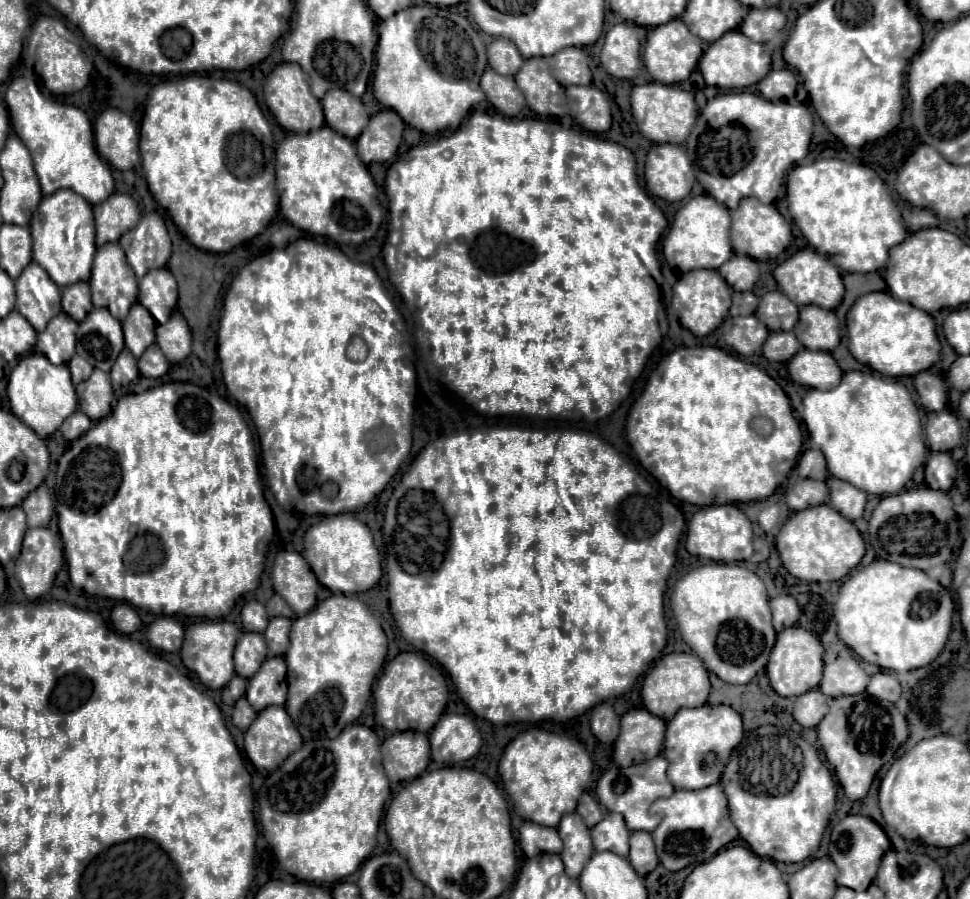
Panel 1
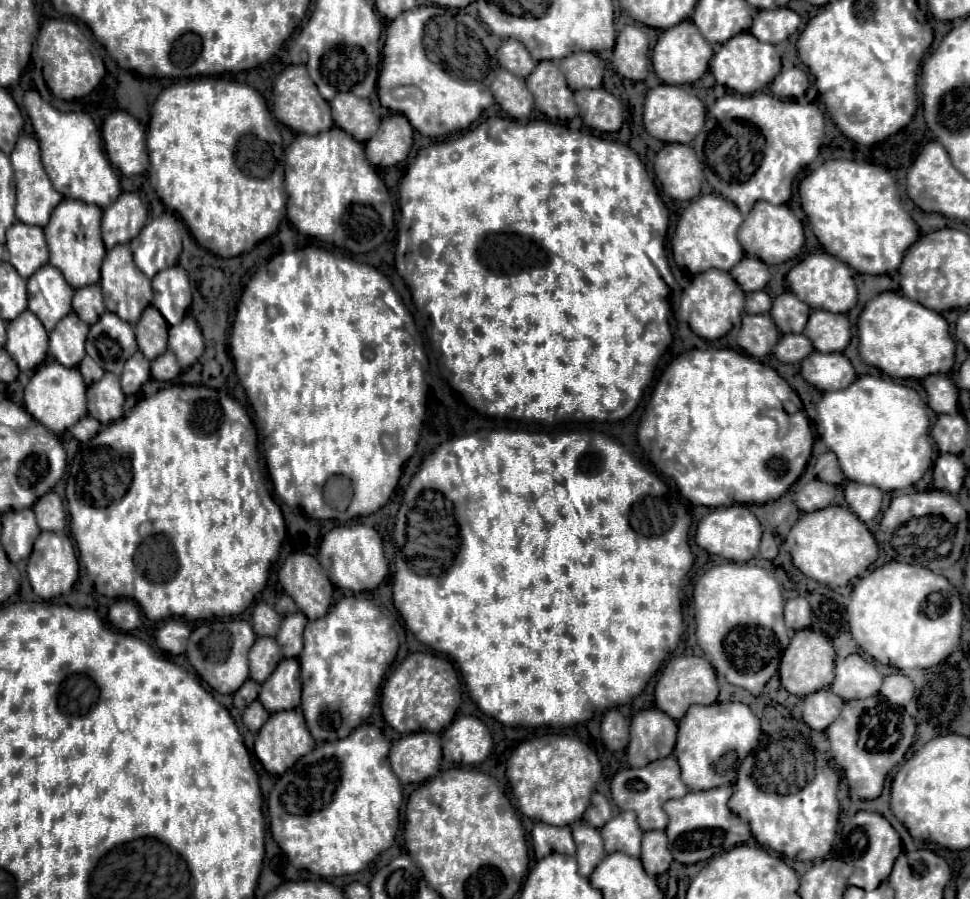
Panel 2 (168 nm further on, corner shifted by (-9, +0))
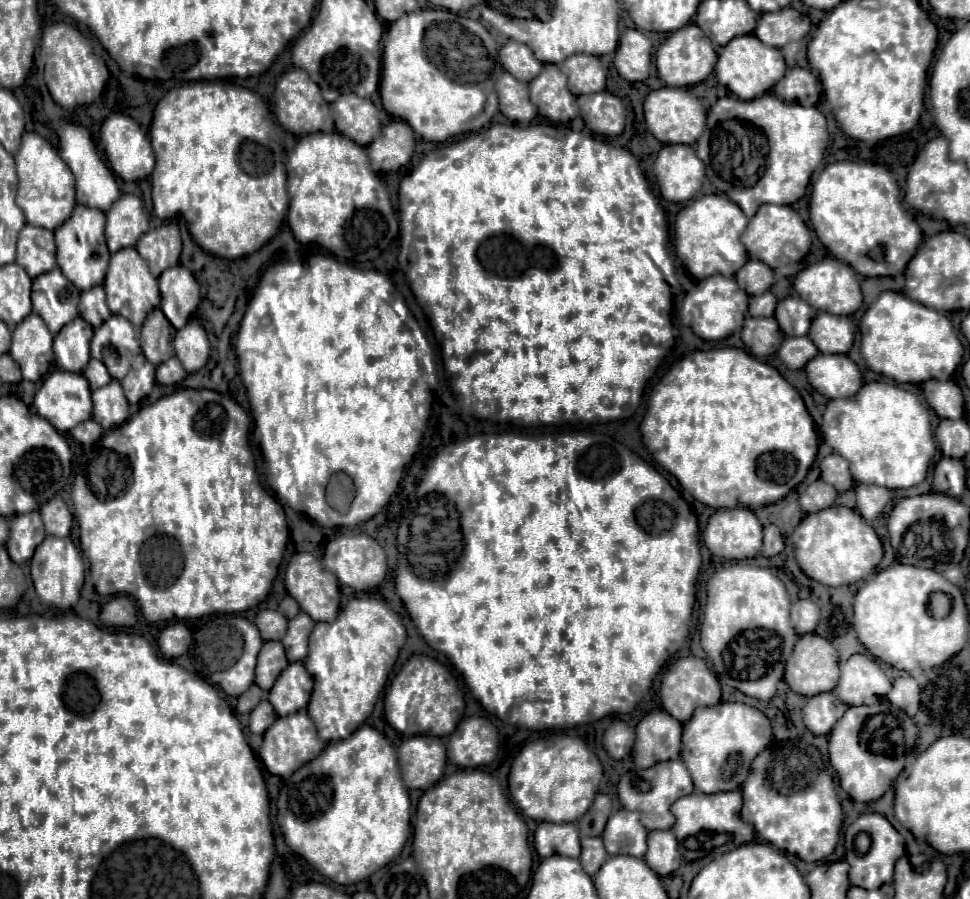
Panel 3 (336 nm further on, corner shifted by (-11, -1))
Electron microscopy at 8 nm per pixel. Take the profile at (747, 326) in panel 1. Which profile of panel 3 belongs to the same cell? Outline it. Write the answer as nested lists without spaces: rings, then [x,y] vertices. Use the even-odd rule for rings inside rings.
[[[747,316],[741,332],[741,340],[753,356],[763,358],[763,356],[771,356],[781,346],[785,336],[775,318]]]

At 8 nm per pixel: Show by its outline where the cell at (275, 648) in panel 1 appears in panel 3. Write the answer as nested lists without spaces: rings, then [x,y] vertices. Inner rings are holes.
[[[299,612],[295,618],[289,620],[287,636],[281,640],[289,662],[301,662],[307,656],[307,638],[311,634],[313,624],[315,622],[305,612]]]

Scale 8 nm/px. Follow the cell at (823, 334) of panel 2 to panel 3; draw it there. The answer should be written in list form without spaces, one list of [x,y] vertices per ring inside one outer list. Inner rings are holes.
[[[819,312],[811,324],[809,338],[823,354],[845,354],[853,346],[853,328],[847,316]]]

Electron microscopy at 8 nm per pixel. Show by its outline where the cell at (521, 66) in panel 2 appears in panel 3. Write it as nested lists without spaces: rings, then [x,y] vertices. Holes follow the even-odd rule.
[[[509,40],[499,50],[499,62],[509,74],[513,74],[517,80],[523,80],[523,82],[533,80],[541,72],[541,62],[535,60],[531,48],[515,40]]]

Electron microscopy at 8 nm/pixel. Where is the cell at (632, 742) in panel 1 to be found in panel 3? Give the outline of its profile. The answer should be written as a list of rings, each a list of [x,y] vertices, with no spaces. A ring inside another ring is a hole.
[[[655,710],[649,712],[635,728],[635,748],[633,748],[633,762],[637,768],[651,768],[663,760],[675,760],[681,752],[681,722],[675,720],[669,712]]]

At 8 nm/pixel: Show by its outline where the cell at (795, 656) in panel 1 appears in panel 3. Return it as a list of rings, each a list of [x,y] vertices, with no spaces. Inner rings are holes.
[[[807,634],[807,636],[799,636],[793,654],[789,656],[787,664],[785,664],[785,682],[789,684],[789,688],[795,694],[801,696],[815,696],[819,692],[831,692],[839,680],[839,656],[837,650],[833,648],[833,644],[829,640],[823,640],[817,634]]]

